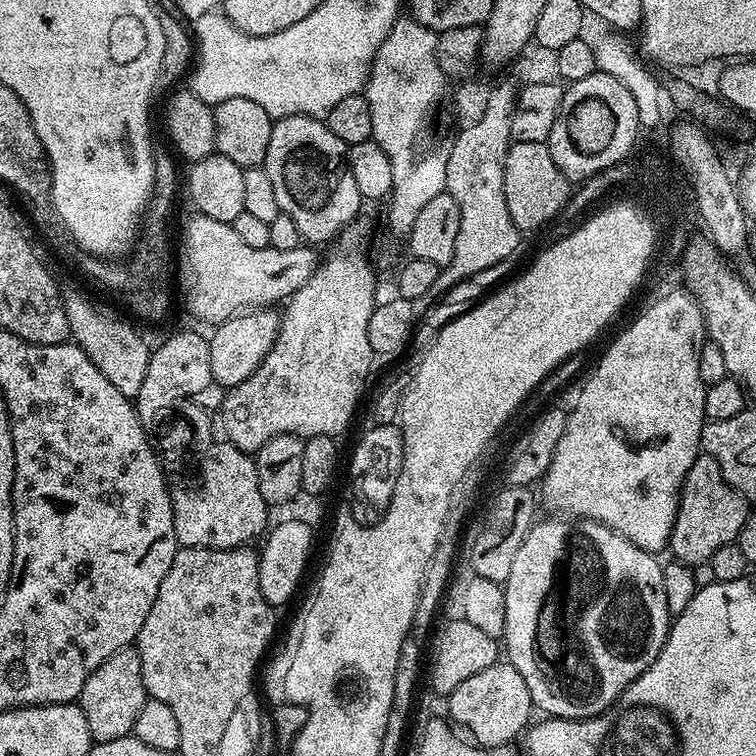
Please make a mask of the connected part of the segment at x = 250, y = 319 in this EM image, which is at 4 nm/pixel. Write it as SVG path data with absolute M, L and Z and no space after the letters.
M265 306L255 310L245 310L239 316L223 320L211 329L207 337L210 350L210 370L212 379L220 383L224 390L238 386L256 372L256 367L264 361L280 329L280 312Z

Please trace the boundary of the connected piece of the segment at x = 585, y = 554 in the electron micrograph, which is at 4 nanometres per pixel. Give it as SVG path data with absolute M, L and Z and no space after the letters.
M552 514L549 520L543 520L543 518L537 519L533 523L532 528L528 531L528 536L522 542L522 546L518 546L518 554L514 554L514 566L510 566L510 574L508 579L504 581L502 587L504 589L504 597L506 598L506 626L504 627L504 635L502 637L502 648L506 653L507 663L514 666L514 670L518 670L518 674L522 674L522 678L526 678L526 690L530 690L530 698L532 699L533 705L537 709L540 708L541 713L547 714L549 717L557 720L585 720L591 716L597 716L607 710L611 704L616 702L616 699L624 693L625 688L629 684L633 684L640 675L649 668L654 662L654 658L658 658L658 654L662 650L662 646L666 642L668 637L668 630L670 627L670 613L666 606L666 594L662 594L662 564L653 553L642 550L638 546L634 546L634 542L627 540L622 534L618 534L610 526L606 526L602 522L597 520L588 520L584 516L573 516L571 514Z

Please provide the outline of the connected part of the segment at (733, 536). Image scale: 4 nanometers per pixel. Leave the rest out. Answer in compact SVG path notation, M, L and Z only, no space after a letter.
M703 454L697 456L694 466L690 466L686 474L684 485L680 487L680 505L670 541L671 555L689 566L706 564L714 550L733 543L739 537L749 511L749 501L724 481L718 462Z

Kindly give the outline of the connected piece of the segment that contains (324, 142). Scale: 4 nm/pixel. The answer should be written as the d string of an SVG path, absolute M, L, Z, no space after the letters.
M282 116L272 125L272 129L270 130L270 146L266 146L266 158L264 159L262 166L266 170L266 174L270 174L270 182L274 186L274 195L278 198L278 206L280 207L281 212L290 214L290 218L294 218L294 222L298 222L300 235L309 245L321 246L320 244L326 243L327 240L335 241L340 233L359 217L356 215L360 212L362 197L358 190L358 185L354 183L354 174L350 174L348 150L349 145L344 144L342 138L336 137L335 134L330 134L327 123L325 123L323 119L314 116Z

